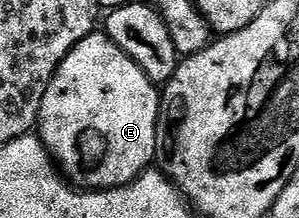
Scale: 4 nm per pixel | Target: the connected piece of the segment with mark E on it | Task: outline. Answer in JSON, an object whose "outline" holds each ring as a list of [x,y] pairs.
{"outline":[[[106,32],[90,33],[57,67],[45,99],[41,99],[37,136],[44,147],[51,153],[60,173],[72,185],[83,191],[97,189],[116,189],[122,185],[131,185],[143,172],[152,168],[157,157],[155,140],[159,126],[160,90],[156,82],[150,81],[129,59],[107,38]]]}

